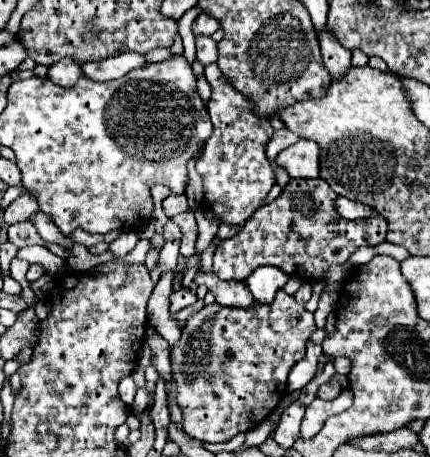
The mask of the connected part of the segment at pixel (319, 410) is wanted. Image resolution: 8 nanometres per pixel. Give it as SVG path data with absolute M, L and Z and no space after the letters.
M343 389L339 393L339 397L335 397L331 401L323 401L323 399L317 397L305 411L305 417L303 417L303 423L301 423L301 437L309 439L309 437L317 435L317 431L323 427L327 417L349 409L351 403L353 403L353 393L349 389Z

